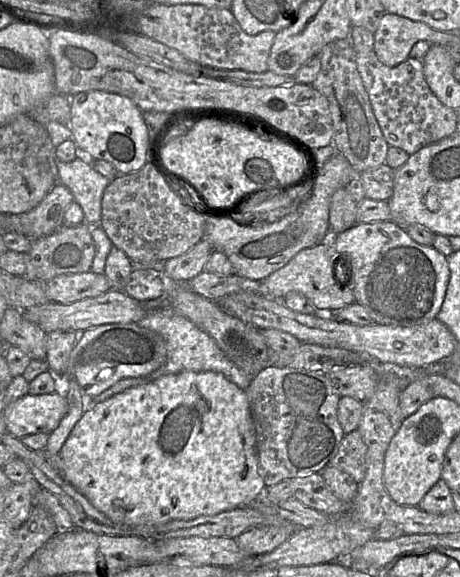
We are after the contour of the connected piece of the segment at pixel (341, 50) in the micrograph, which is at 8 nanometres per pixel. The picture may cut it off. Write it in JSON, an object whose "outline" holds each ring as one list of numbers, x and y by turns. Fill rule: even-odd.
{"outline":[[349,38,333,41,316,56,320,58,321,69,311,85,328,100,334,129,333,145,338,153,346,157,356,174,385,164,389,145,357,69,356,52,351,41]]}

